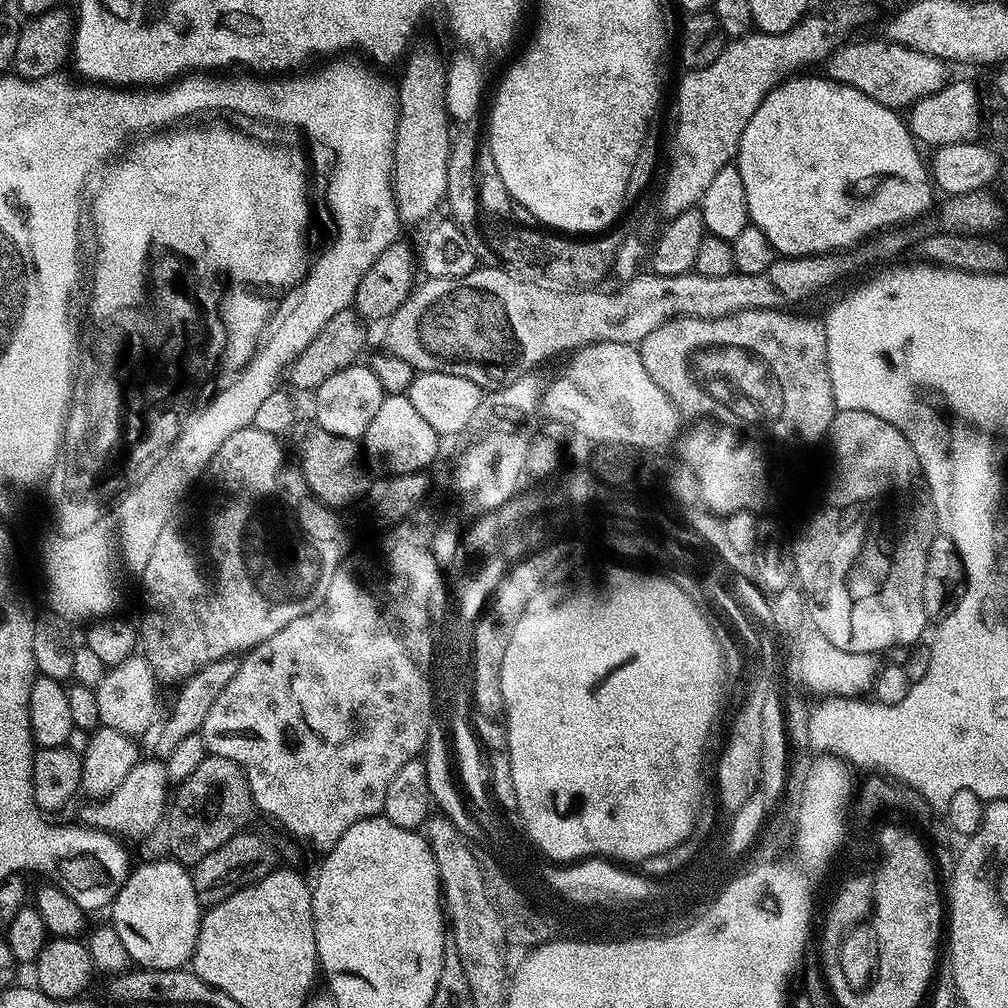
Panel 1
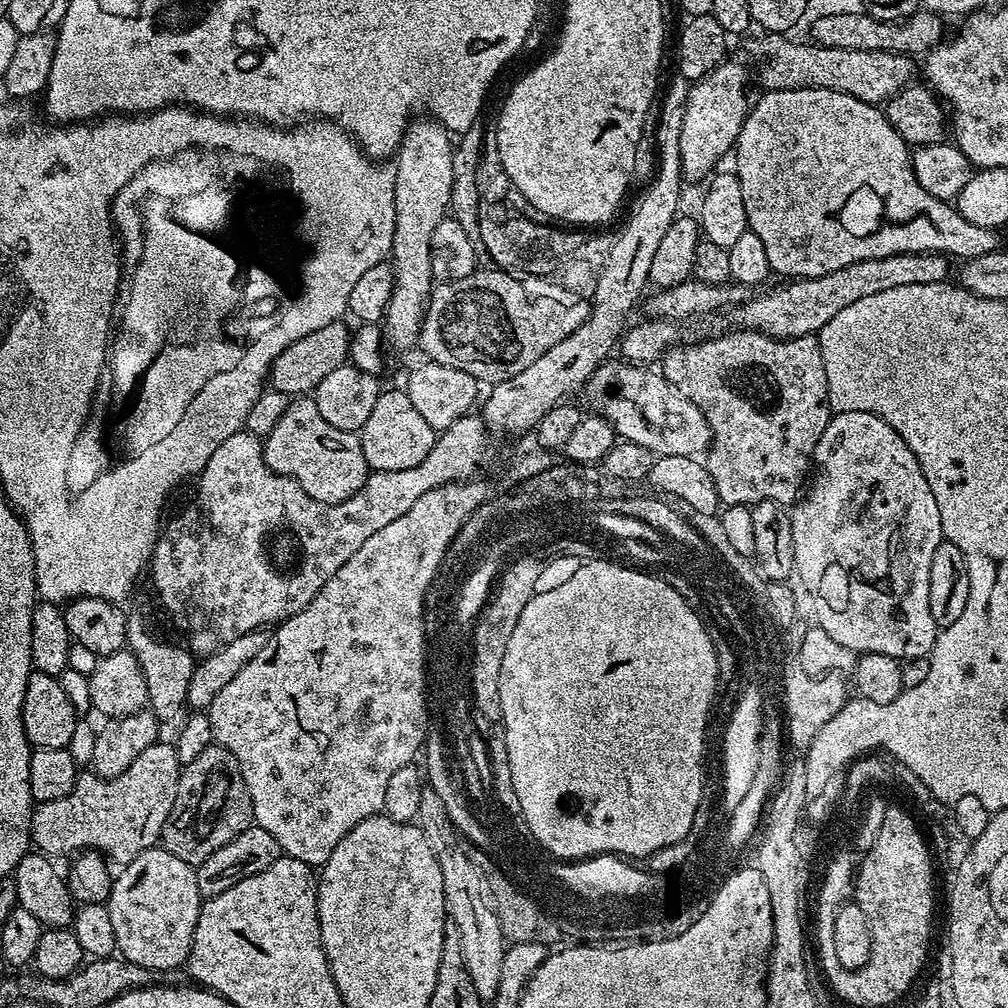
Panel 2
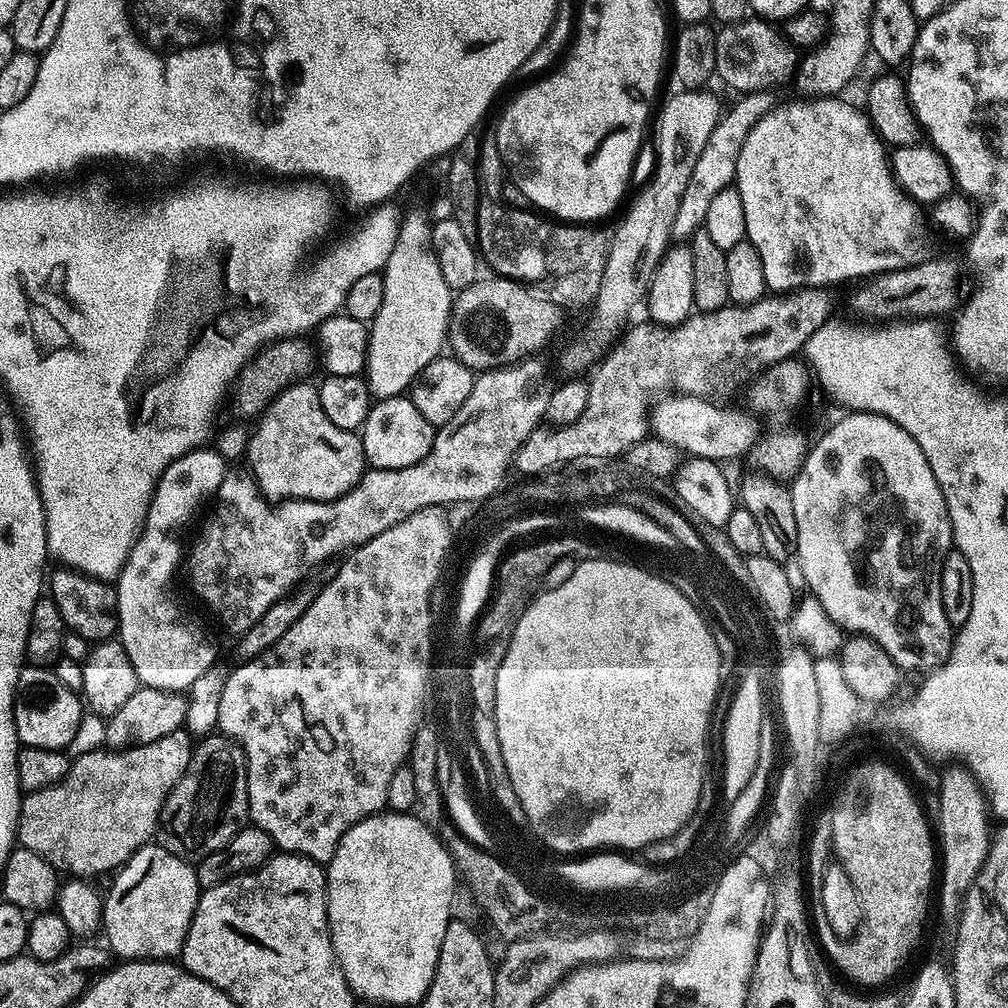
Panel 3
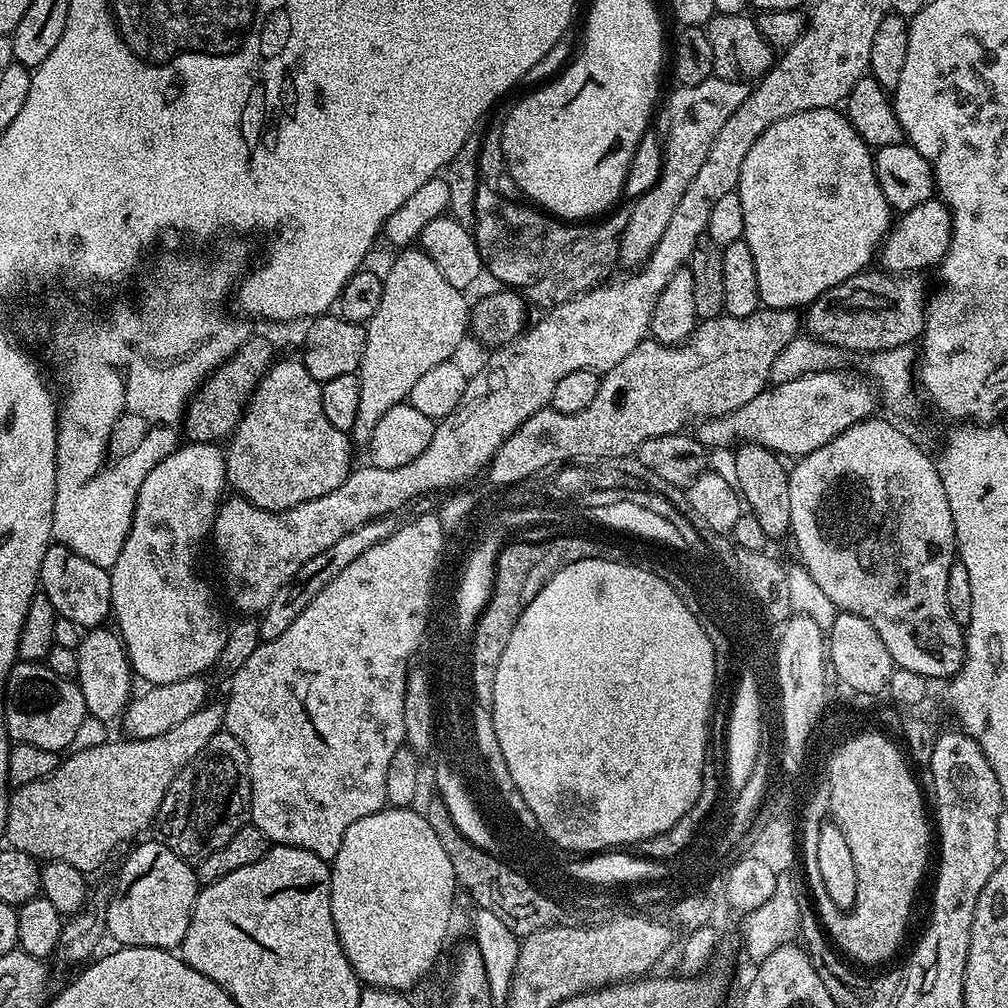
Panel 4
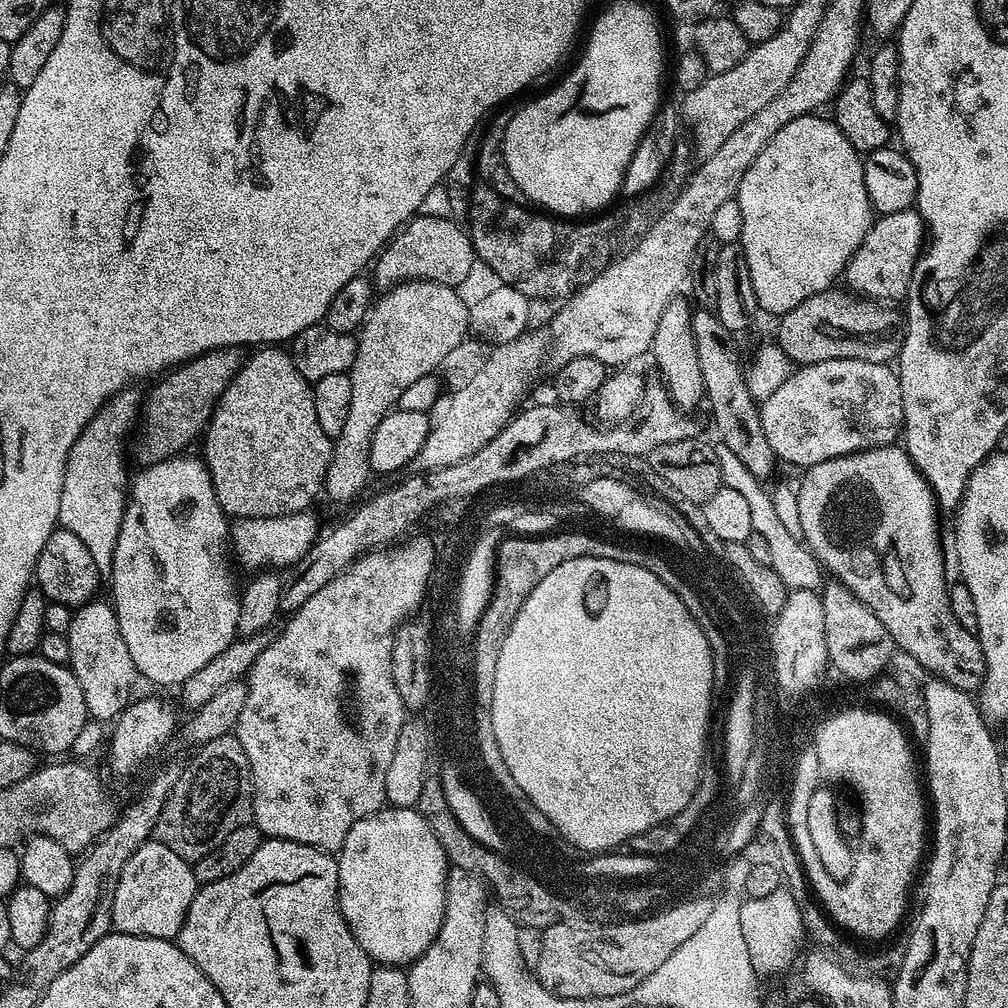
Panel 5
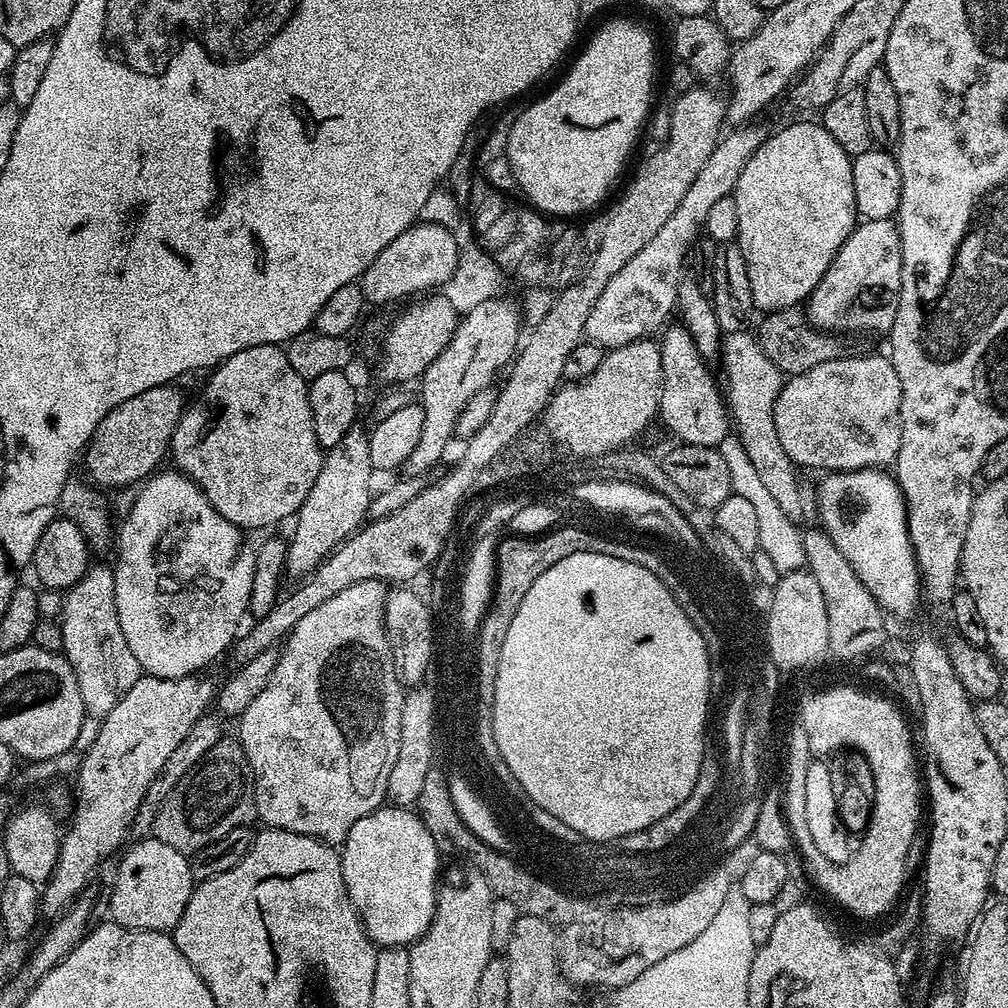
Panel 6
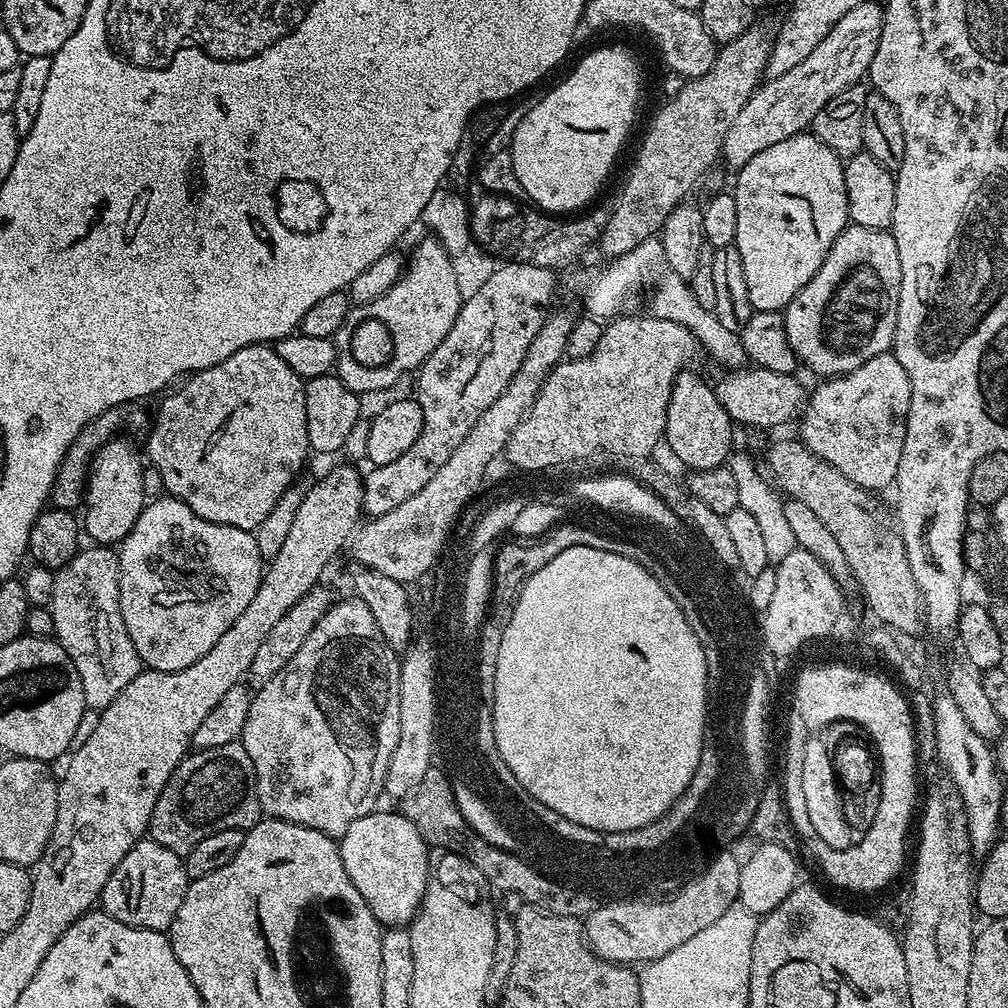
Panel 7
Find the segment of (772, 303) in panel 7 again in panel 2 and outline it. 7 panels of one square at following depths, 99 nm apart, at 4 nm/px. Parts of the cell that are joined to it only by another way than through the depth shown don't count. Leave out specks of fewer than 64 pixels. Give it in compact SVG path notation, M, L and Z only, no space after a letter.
M799 88L798 90L765 91L760 101L753 103L748 110L742 130L736 139L734 171L738 182L742 182L742 199L746 202L746 218L748 227L758 238L762 238L762 246L766 246L766 258L770 258L773 273L784 278L807 278L830 274L834 270L842 270L842 266L850 266L854 262L862 262L866 258L886 258L903 252L942 252L951 257L958 256L959 261L973 260L982 254L997 251L1001 247L997 229L980 228L974 222L966 222L962 214L958 214L949 201L939 200L930 195L912 173L912 157L910 145L904 141L890 126L887 115L877 105L867 104L851 96L849 92L835 92L825 88Z

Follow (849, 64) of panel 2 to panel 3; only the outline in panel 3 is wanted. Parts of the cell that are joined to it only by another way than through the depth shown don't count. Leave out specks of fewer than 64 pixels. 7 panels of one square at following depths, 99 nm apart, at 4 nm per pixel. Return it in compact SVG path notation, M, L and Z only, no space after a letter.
M745 18L737 24L725 24L716 32L716 76L724 79L736 94L749 92L767 93L768 88L776 88L793 79L798 67L798 49L788 41L779 27L763 18Z

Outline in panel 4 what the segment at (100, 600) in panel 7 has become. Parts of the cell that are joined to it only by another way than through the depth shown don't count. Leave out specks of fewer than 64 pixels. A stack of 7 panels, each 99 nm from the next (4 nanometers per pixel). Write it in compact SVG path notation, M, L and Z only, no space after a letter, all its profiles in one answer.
M107 627L93 628L81 639L76 649L78 670L75 679L82 690L82 698L86 702L88 715L112 722L112 719L123 717L129 700L133 699L132 680L134 673L128 662L128 651L124 649L124 641L115 631L107 632Z

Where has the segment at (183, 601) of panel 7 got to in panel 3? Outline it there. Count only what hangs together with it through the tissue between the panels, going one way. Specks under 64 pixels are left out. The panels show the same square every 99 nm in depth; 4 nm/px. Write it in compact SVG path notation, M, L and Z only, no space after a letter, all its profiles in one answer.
M208 446L170 462L156 484L144 527L132 545L123 570L115 577L118 639L143 687L183 693L194 678L215 665L212 663L216 652L208 645L207 638L198 629L183 624L175 606L168 604L168 583L176 567L182 564L182 548L180 552L180 544L172 532L191 522L203 500L211 501L215 497L225 475L226 461Z

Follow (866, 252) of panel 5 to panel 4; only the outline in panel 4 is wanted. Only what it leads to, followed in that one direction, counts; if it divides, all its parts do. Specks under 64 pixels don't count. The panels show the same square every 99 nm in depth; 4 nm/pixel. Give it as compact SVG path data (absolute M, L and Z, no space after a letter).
M933 198L914 206L908 212L899 213L898 219L889 227L888 235L884 237L884 242L878 249L878 264L880 260L879 267L889 274L920 274L923 273L923 268L935 269L947 256L951 244L952 216L943 200Z

